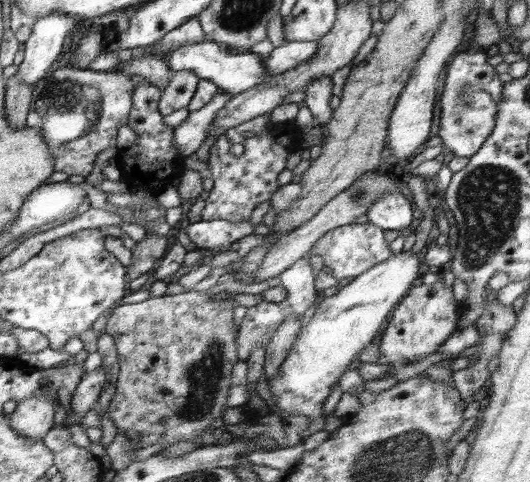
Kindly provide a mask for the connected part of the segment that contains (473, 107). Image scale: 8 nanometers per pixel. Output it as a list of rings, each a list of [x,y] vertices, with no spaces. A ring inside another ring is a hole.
[[[463,51],[449,62],[448,73],[438,100],[439,119],[449,118],[449,134],[440,134],[445,147],[457,157],[473,157],[488,141],[496,127],[499,105],[503,102],[504,83],[499,79],[495,66],[487,64],[485,52]]]

